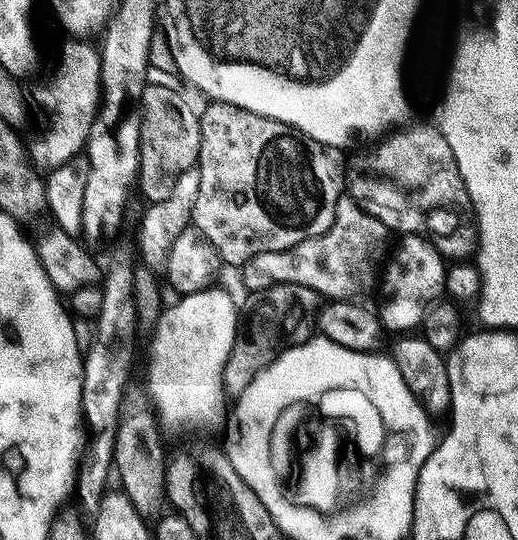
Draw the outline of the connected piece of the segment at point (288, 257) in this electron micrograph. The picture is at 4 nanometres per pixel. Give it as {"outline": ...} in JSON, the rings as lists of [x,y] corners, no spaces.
{"outline":[[[341,194],[334,210],[334,222],[330,230],[326,230],[326,234],[306,238],[306,242],[281,252],[258,254],[247,260],[239,272],[252,294],[264,292],[275,284],[297,284],[316,292],[325,301],[356,302],[361,299],[363,292],[368,292],[371,288],[373,291],[377,287],[378,273],[389,247],[388,239],[390,233],[382,222],[366,214],[346,194]]]}

